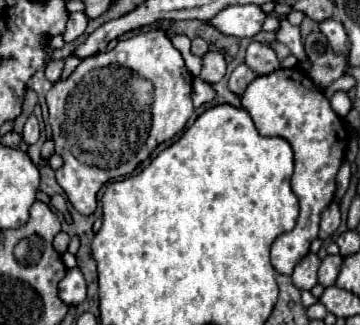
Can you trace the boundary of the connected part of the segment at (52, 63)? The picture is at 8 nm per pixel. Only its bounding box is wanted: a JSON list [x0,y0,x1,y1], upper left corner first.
[46,60,64,82]

